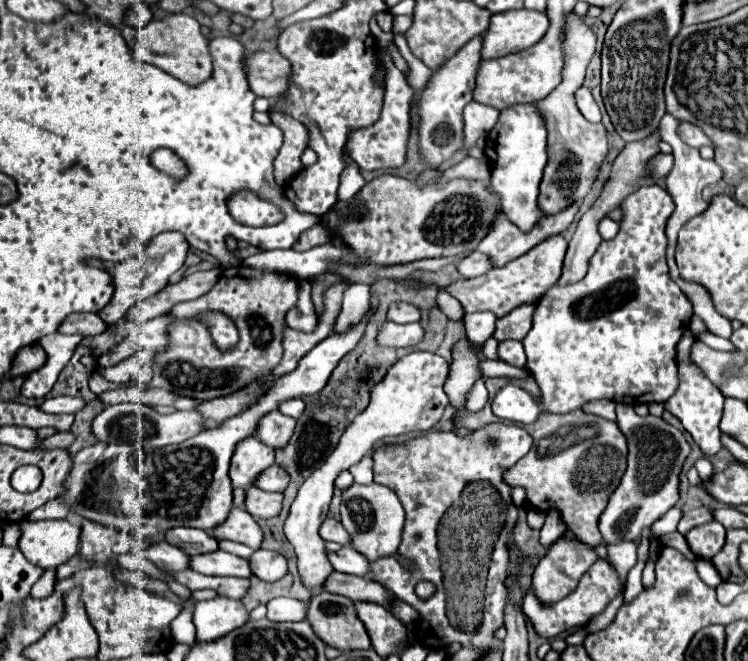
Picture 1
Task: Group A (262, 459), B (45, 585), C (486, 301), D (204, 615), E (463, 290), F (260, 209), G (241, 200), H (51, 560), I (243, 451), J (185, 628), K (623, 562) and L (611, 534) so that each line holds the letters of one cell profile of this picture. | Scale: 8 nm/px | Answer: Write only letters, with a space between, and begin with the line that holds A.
A I
B
C E
D
F G
H
J
K
L

